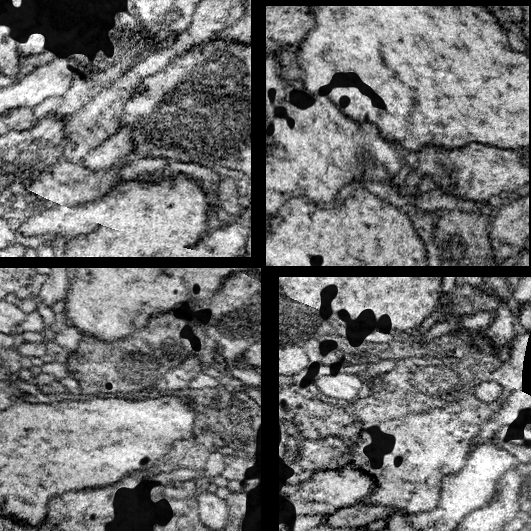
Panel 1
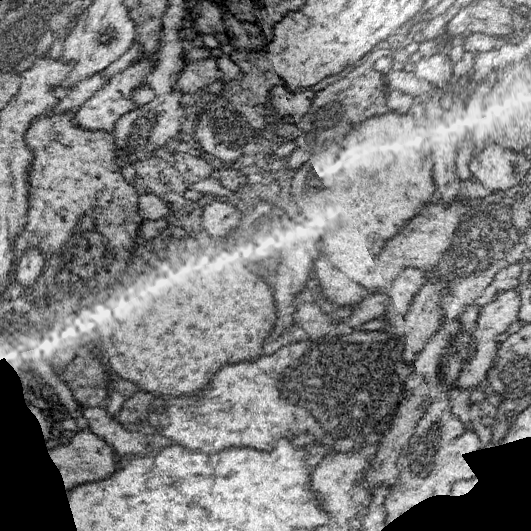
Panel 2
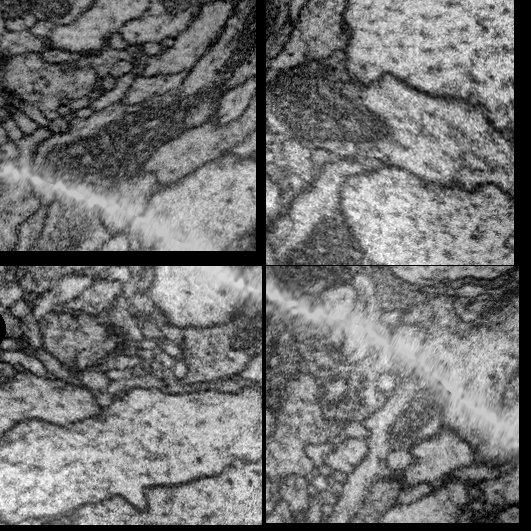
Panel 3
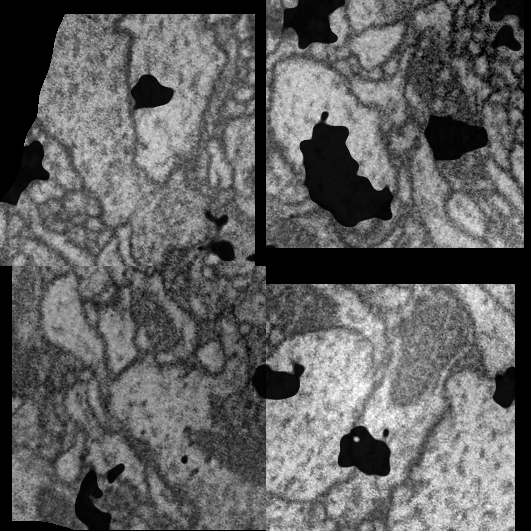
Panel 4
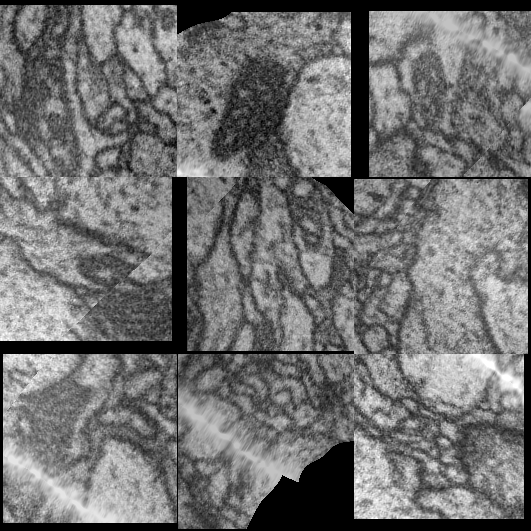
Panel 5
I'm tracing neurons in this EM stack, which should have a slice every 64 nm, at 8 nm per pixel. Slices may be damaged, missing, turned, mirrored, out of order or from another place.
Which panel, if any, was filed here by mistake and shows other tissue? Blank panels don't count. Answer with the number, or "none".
none

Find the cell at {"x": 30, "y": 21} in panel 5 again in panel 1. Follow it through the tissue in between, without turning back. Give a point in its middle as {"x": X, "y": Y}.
{"x": 102, "y": 158}

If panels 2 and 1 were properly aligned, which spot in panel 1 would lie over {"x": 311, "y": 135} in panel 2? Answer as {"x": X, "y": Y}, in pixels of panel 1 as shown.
{"x": 161, "y": 353}

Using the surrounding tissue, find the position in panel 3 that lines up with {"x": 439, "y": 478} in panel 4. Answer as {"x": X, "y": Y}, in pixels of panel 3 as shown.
{"x": 462, "y": 74}

